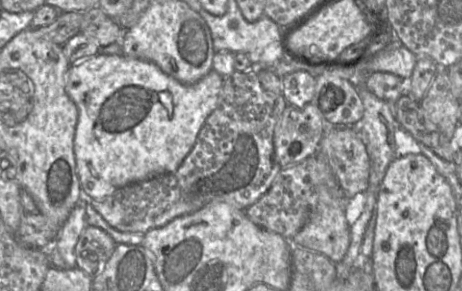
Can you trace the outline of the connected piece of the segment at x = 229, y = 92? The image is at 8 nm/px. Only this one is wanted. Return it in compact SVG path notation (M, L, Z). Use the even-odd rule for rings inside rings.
M255 67L247 72L235 71L222 78L218 105L206 119L192 150L176 171L131 183L107 197L89 201L92 208L112 228L121 232L145 234L211 203L226 203L240 210L246 210L269 190L282 169L274 154L274 128L288 103L282 95L269 93L263 89Z

